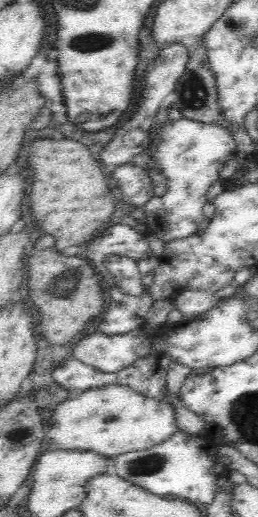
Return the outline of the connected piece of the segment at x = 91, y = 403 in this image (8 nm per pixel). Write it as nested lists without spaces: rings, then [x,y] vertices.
[[[105,386],[97,390],[87,390],[79,394],[73,400],[64,400],[53,408],[51,416],[45,425],[45,438],[49,440],[54,450],[87,450],[93,454],[105,457],[116,457],[128,452],[147,450],[157,446],[160,442],[168,439],[176,431],[175,410],[169,400],[163,402],[160,399],[145,398],[128,387]]]

